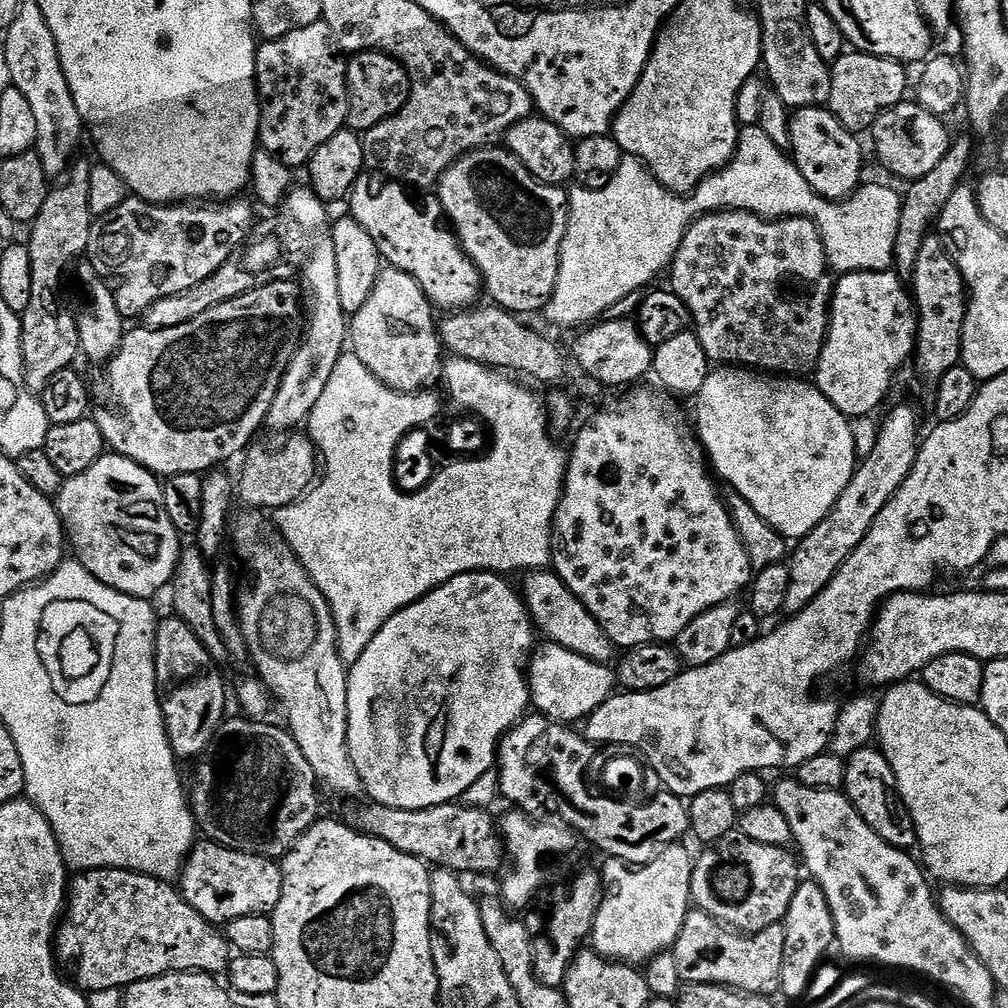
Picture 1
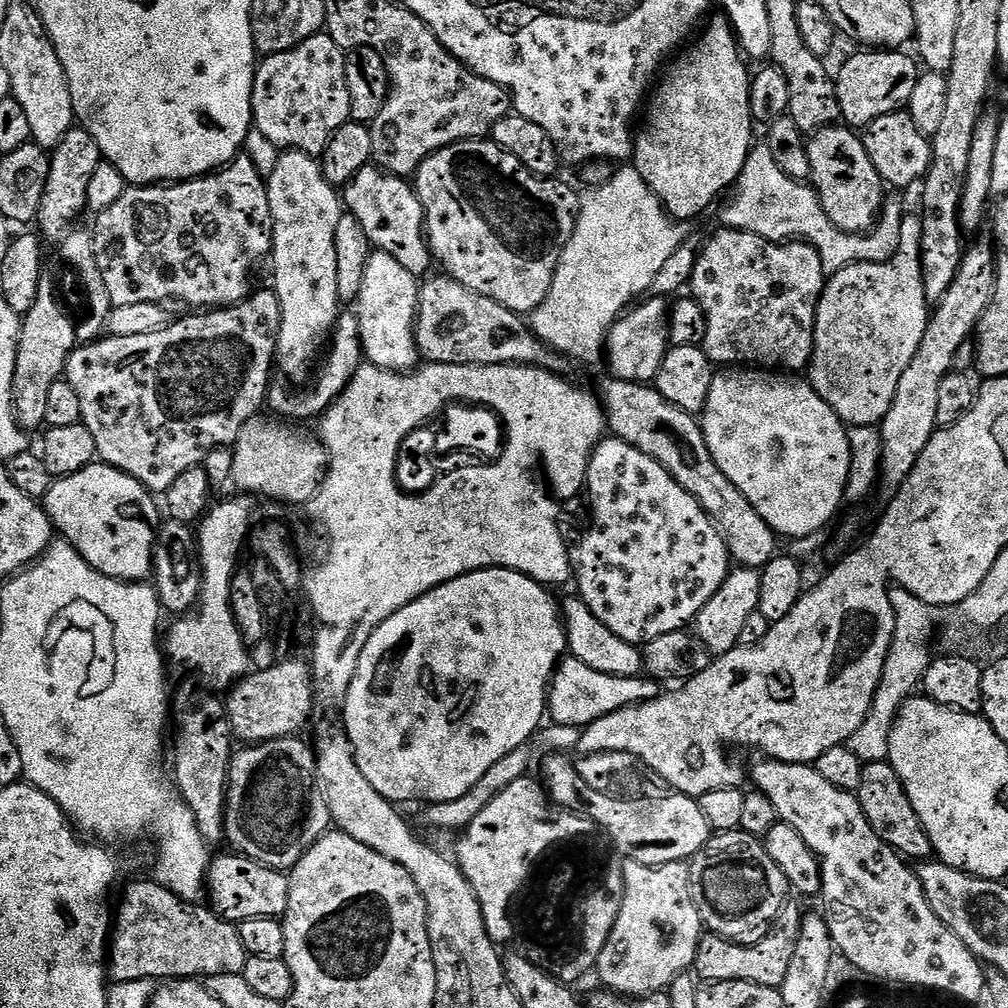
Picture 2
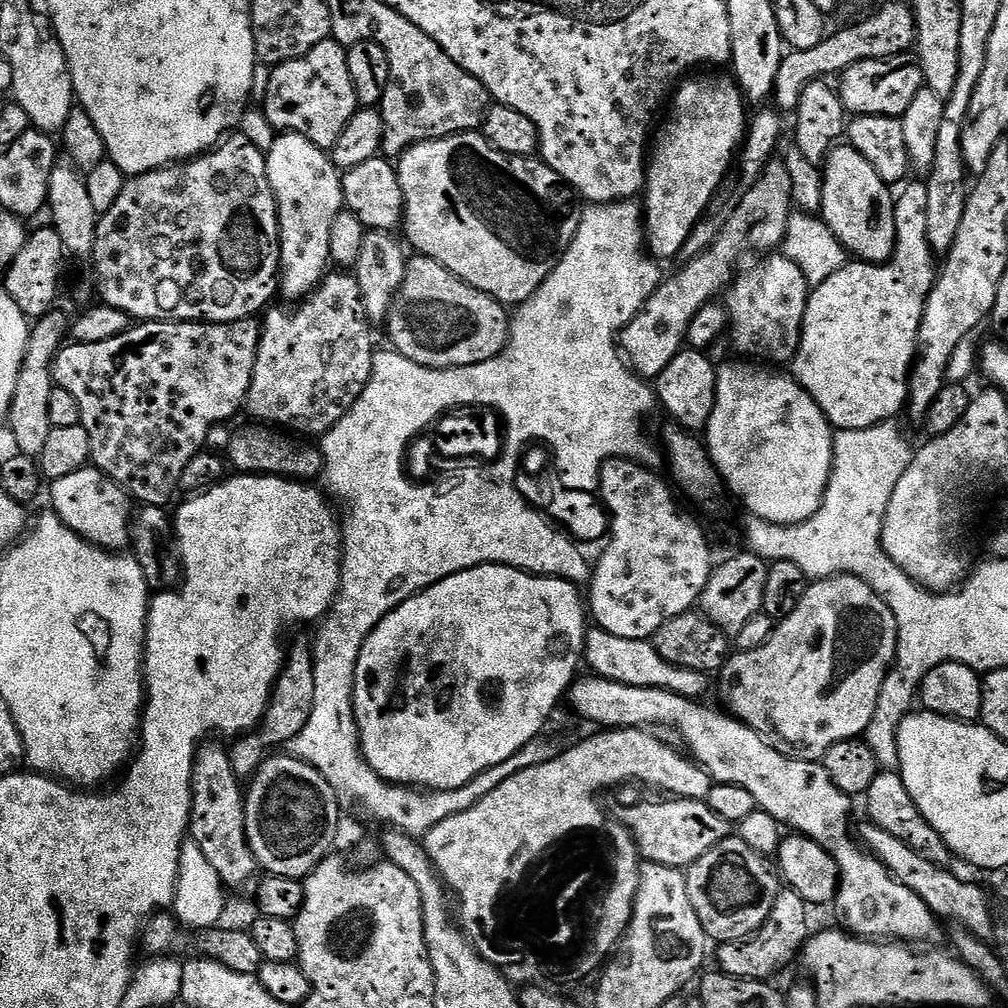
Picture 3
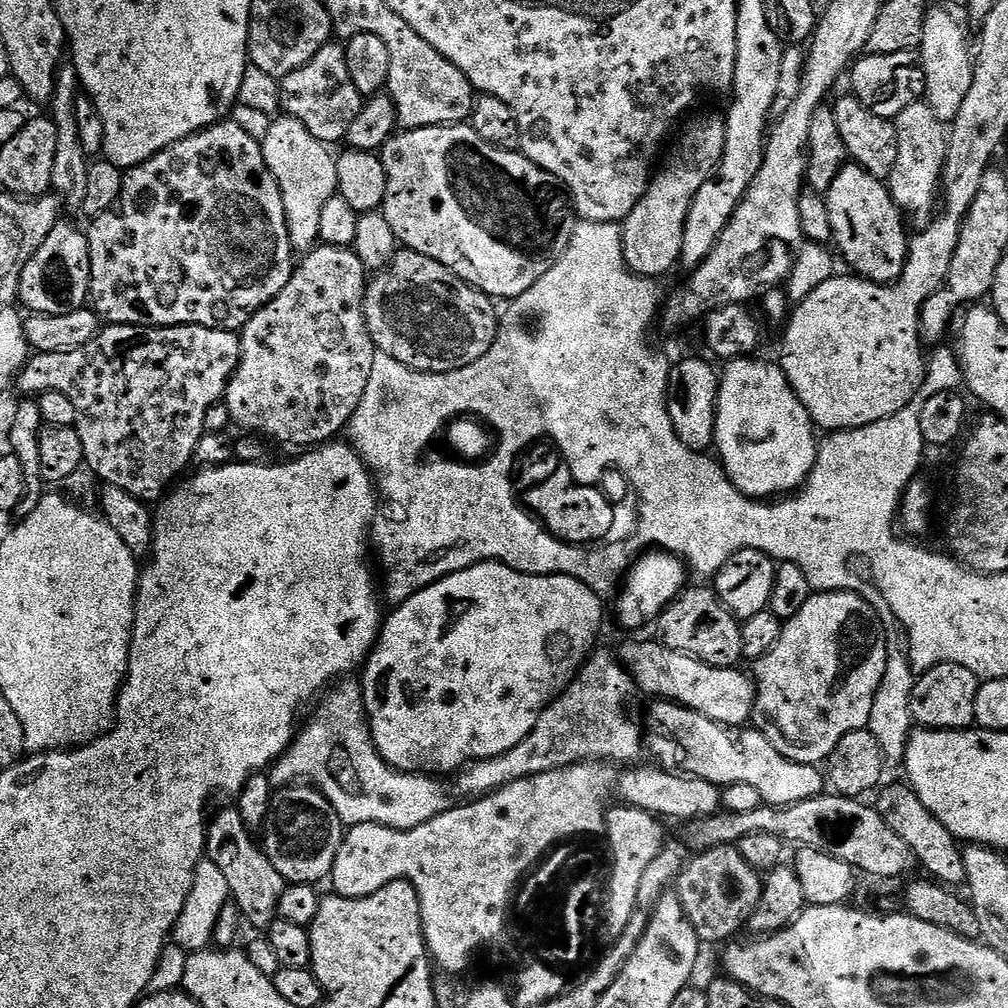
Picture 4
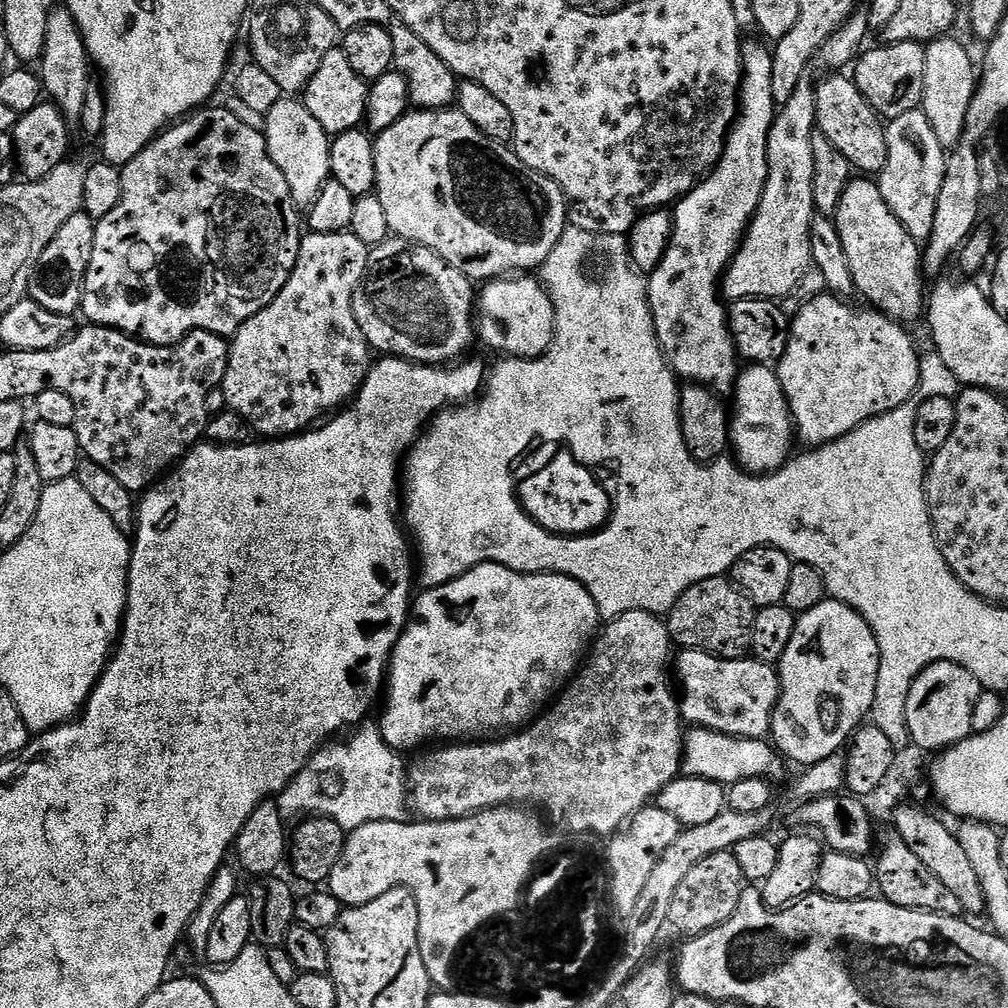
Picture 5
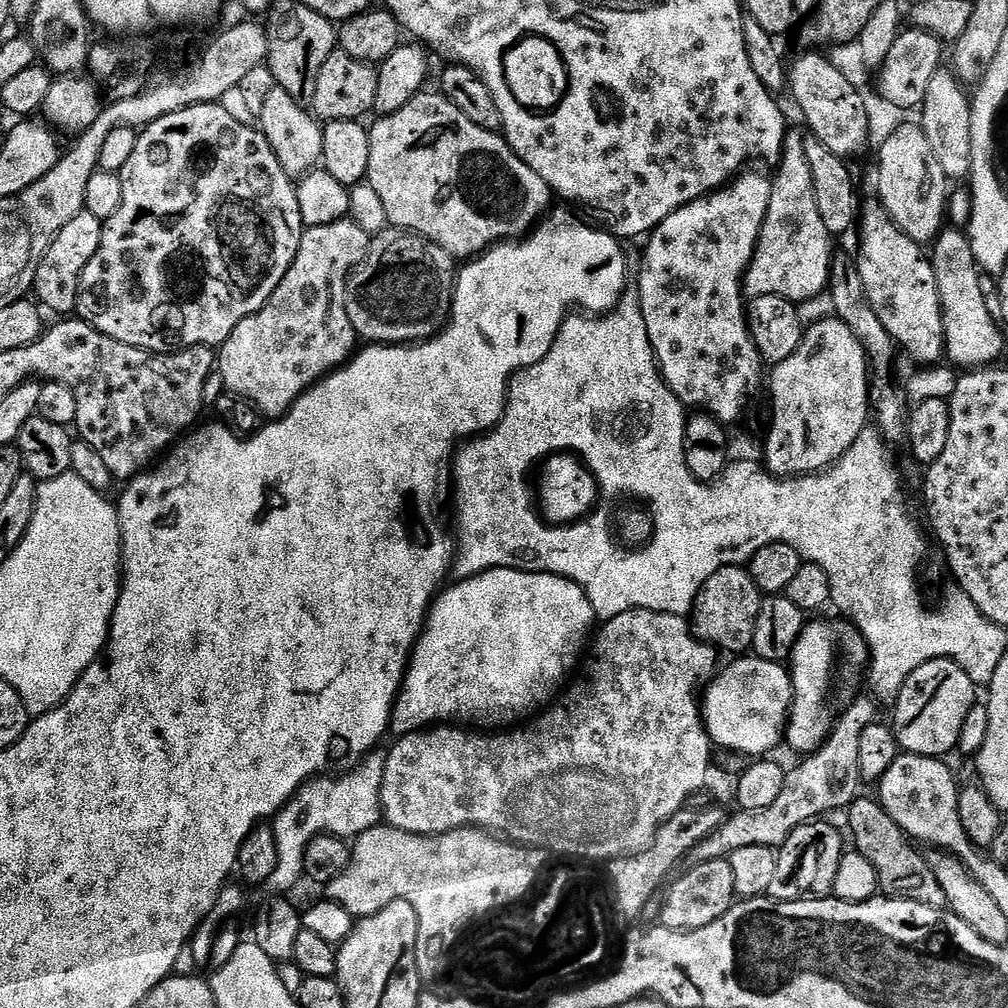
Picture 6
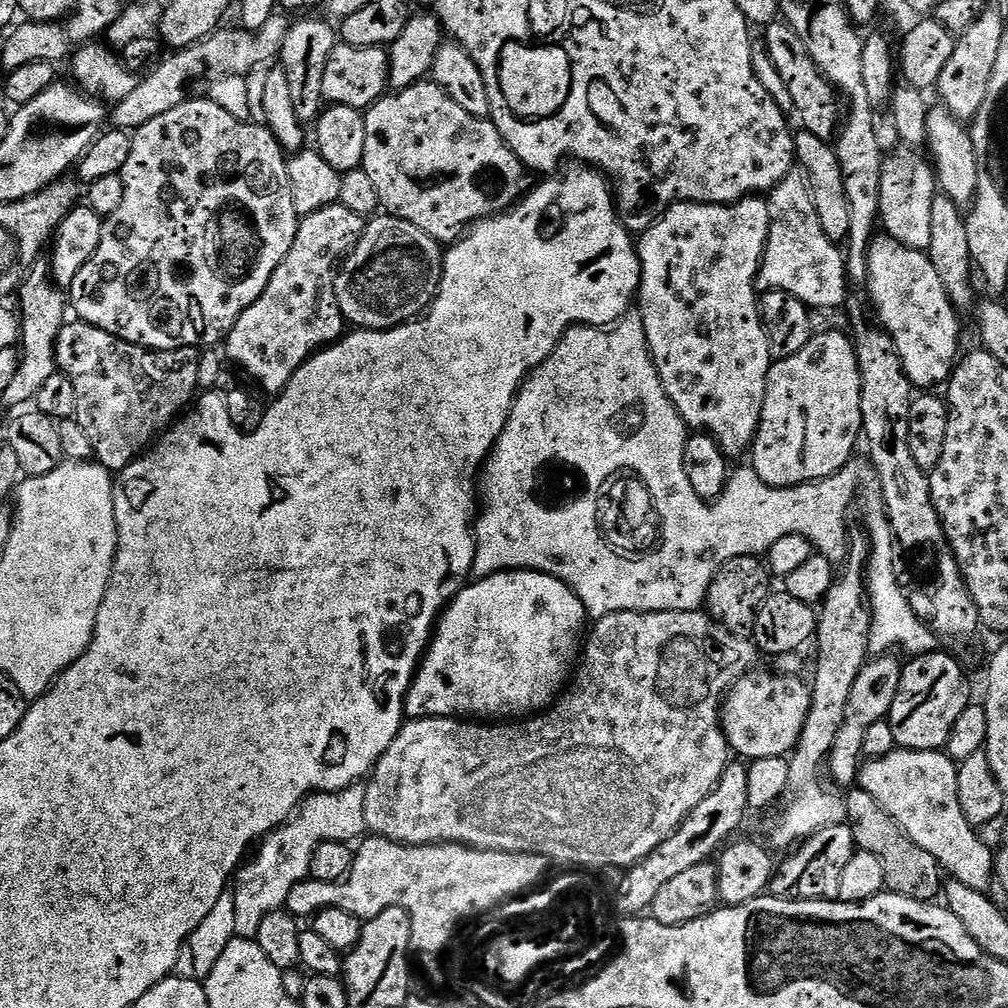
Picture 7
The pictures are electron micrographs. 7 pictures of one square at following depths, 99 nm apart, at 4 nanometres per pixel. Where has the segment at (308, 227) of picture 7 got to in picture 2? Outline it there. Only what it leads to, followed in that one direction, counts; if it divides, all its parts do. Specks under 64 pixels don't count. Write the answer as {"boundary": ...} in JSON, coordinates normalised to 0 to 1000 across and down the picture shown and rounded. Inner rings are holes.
{"boundary":[[[338,313],[337,316],[333,318],[331,328],[328,330],[327,344],[316,362],[315,372],[313,374],[309,384],[305,387],[287,387],[285,384],[282,384],[283,386],[274,385],[275,383],[267,384],[266,396],[264,398],[265,404],[267,406],[270,404],[271,407],[269,406],[269,408],[275,414],[285,415],[290,419],[308,419],[304,417],[310,416],[313,418],[314,415],[320,414],[329,400],[341,390],[343,383],[349,378],[350,371],[357,366],[358,360],[357,320],[353,318],[352,313]],[[328,341],[329,346],[327,346]],[[285,387],[290,389],[285,389]],[[306,387],[307,389],[302,389]]]}

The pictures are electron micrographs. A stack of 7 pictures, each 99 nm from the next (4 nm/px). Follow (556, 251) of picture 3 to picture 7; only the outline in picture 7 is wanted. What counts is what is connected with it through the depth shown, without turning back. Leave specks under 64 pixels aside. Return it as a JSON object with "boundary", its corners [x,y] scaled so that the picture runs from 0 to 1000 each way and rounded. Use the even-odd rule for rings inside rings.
{"boundary":[[[418,81],[399,91],[378,95],[361,111],[361,124],[363,145],[359,169],[367,173],[380,209],[415,224],[415,228],[427,232],[438,244],[451,242],[454,232],[465,224],[505,209],[525,189],[525,172],[520,162],[508,152],[487,118],[462,113],[432,81]]]}

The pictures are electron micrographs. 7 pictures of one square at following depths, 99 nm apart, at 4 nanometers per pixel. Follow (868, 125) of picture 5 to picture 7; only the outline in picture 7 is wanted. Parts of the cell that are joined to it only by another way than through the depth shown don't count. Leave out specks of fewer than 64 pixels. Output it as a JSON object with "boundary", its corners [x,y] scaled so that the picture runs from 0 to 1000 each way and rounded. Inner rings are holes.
{"boundary":[[[771,22],[761,27],[758,34],[758,41],[765,54],[765,60],[772,67],[773,73],[776,75],[776,79],[781,82],[781,88],[784,89],[784,95],[786,96],[791,118],[795,119],[795,126],[806,133],[809,136],[813,136],[816,139],[824,140],[831,131],[834,119],[835,111],[833,115],[833,103],[835,107],[835,101],[832,92],[829,91],[828,87],[822,82],[820,78],[814,73],[813,67],[811,66],[807,59],[803,56],[803,51],[800,50],[799,44],[794,38],[792,38],[789,31],[784,28],[781,23]]]}

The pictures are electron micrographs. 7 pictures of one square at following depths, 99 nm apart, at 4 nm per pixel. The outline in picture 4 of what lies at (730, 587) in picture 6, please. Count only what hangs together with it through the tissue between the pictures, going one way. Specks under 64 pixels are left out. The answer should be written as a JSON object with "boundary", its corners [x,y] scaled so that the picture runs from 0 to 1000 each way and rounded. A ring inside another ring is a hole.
{"boundary":[[[680,582],[656,609],[654,615],[650,616],[650,630],[654,638],[660,639],[665,645],[680,647],[682,651],[690,651],[704,661],[731,662],[738,655],[735,616],[714,596],[709,582],[687,582]]]}

